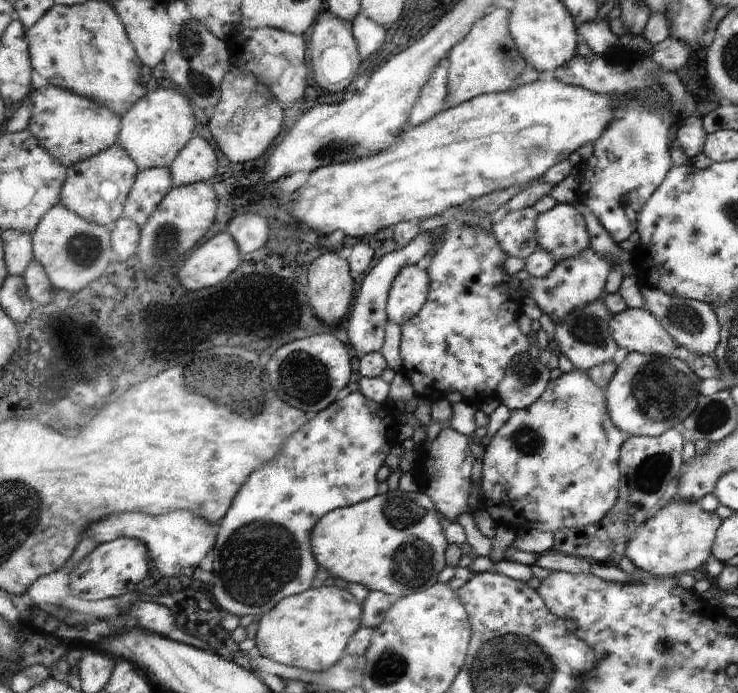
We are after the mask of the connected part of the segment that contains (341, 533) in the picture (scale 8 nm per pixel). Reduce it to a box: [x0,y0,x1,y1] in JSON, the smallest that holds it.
[313,492,449,598]

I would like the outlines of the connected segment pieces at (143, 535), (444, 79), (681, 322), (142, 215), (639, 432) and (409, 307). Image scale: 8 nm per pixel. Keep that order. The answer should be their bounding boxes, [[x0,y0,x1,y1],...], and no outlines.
[[87,510,215,578],[409,66,449,128],[641,288,719,356],[125,168,175,228],[607,354,701,438],[389,266,433,328]]

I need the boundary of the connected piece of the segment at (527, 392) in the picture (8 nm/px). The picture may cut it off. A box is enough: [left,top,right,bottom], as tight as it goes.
[497,352,549,410]

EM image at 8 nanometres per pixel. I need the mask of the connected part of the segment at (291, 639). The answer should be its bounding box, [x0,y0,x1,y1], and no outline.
[255,586,365,674]

